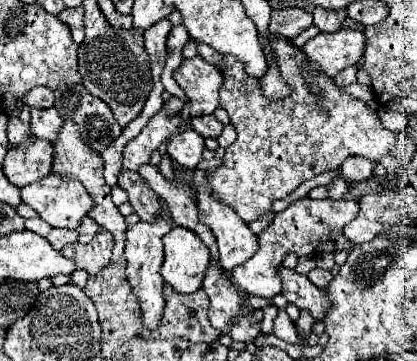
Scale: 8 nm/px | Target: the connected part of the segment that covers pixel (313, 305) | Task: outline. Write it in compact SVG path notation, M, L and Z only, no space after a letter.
M279 268L279 274L283 280L281 294L287 298L287 302L295 304L301 310L307 310L315 320L323 320L325 314L331 310L331 302L327 300L323 290L295 270Z

